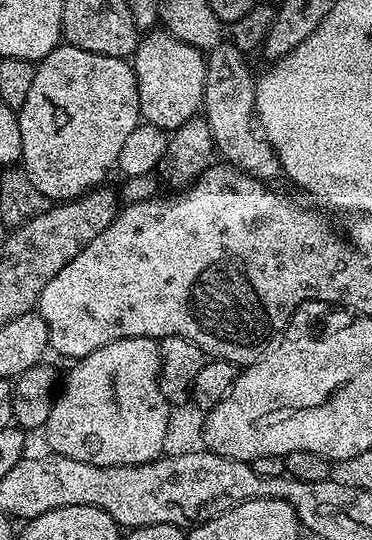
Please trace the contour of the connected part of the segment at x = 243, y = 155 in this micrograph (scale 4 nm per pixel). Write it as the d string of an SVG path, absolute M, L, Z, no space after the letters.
M222 40L218 46L208 51L205 59L205 100L203 117L211 128L213 144L218 155L226 163L260 178L262 182L272 183L273 178L281 178L283 171L277 153L261 133L257 116L253 109L257 90L255 74L249 71L246 51L239 49L231 40Z

